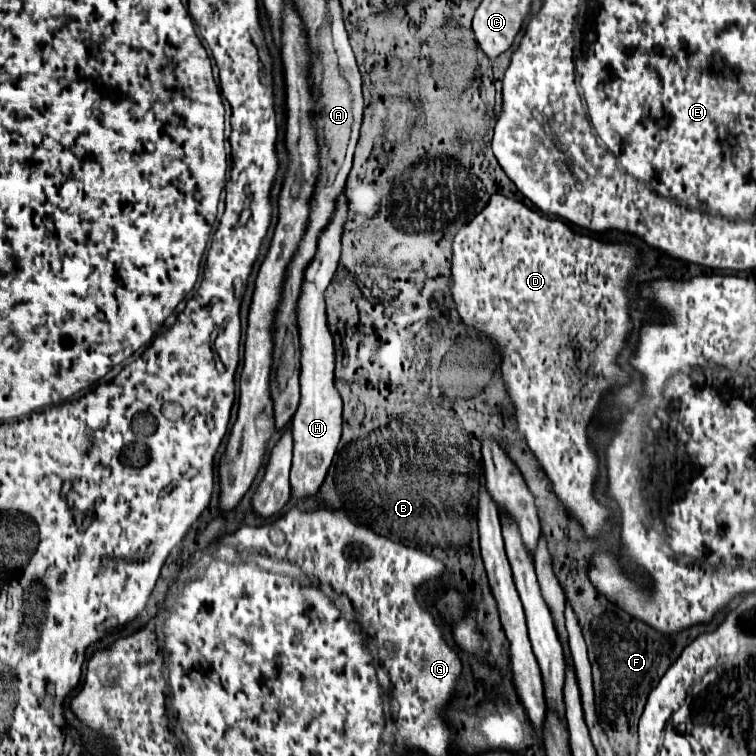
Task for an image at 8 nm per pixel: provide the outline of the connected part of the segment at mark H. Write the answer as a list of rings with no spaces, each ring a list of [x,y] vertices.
[[[346,192],[336,200],[336,212],[328,222],[328,228],[320,232],[318,250],[304,270],[302,290],[296,304],[296,320],[300,332],[300,404],[292,418],[292,434],[294,434],[294,460],[290,470],[290,494],[292,498],[308,498],[320,490],[324,476],[332,464],[336,454],[340,432],[342,432],[342,400],[334,386],[334,338],[326,320],[326,304],[324,292],[332,282],[332,276],[338,268],[340,252],[342,252],[342,232],[348,214]]]

